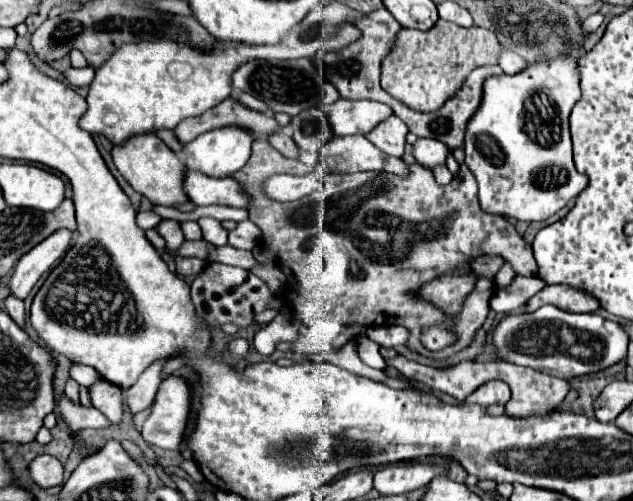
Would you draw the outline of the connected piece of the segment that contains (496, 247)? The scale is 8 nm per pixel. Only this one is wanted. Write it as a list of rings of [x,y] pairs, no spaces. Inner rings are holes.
[[[412,165],[412,175],[400,179],[390,173],[352,173],[352,175],[328,175],[324,189],[310,195],[310,201],[280,203],[270,197],[266,201],[254,201],[250,205],[250,219],[260,227],[264,245],[268,245],[280,261],[280,269],[288,275],[290,281],[298,281],[298,293],[302,301],[314,309],[336,311],[342,321],[356,321],[362,325],[402,325],[410,329],[410,341],[406,343],[412,351],[433,359],[442,360],[448,355],[460,351],[470,343],[476,329],[484,323],[488,315],[488,299],[494,291],[494,281],[490,277],[478,275],[474,289],[466,295],[462,311],[448,315],[444,309],[438,309],[432,301],[426,301],[418,295],[422,285],[450,275],[462,265],[470,265],[476,257],[498,255],[506,259],[518,275],[538,275],[536,259],[532,246],[522,239],[522,235],[510,225],[502,215],[490,215],[478,205],[478,185],[474,175],[466,165],[460,167],[460,175],[448,187],[440,187],[434,181],[432,171]],[[310,223],[318,225],[318,231],[310,235]],[[446,323],[456,331],[456,343],[446,349],[433,353],[422,345],[422,329]]]

